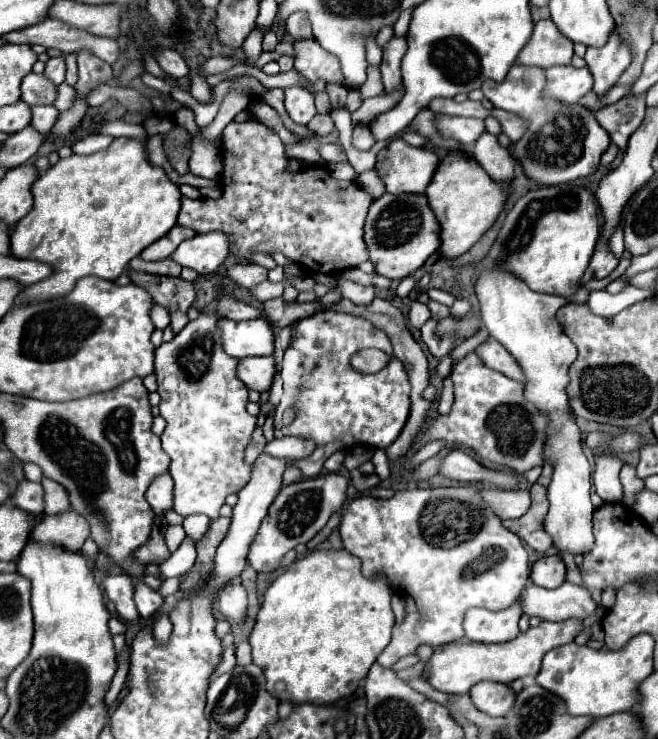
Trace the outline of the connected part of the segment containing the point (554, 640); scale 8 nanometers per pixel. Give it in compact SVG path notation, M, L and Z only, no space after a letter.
M567 619L561 623L541 621L539 627L529 627L527 633L515 637L513 641L501 643L501 645L485 645L485 643L447 643L441 647L435 647L431 659L429 659L429 673L427 681L433 689L443 693L467 693L475 683L479 681L497 681L497 683L511 683L513 679L521 677L535 677L541 667L541 659L547 651L571 643L579 633L583 625L579 619Z

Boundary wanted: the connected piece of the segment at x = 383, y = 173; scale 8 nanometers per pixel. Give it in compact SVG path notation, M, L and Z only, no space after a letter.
M395 139L377 153L375 171L385 183L387 193L423 193L437 163L433 149L411 147L403 139Z

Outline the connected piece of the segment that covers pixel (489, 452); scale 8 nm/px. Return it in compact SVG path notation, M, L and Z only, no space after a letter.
M469 353L453 367L451 381L455 383L453 407L447 415L437 415L425 423L419 447L431 441L443 441L449 451L471 449L487 467L511 469L517 475L543 465L549 417L523 395L523 383L489 369L477 353Z

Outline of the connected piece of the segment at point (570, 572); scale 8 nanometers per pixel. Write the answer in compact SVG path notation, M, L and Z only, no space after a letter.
M563 553L563 555L561 555L561 559L563 559L563 561L565 561L565 565L567 565L567 581L571 581L571 583L575 583L575 585L583 587L581 571L577 569L577 565L575 565L575 561L573 561L573 555Z

